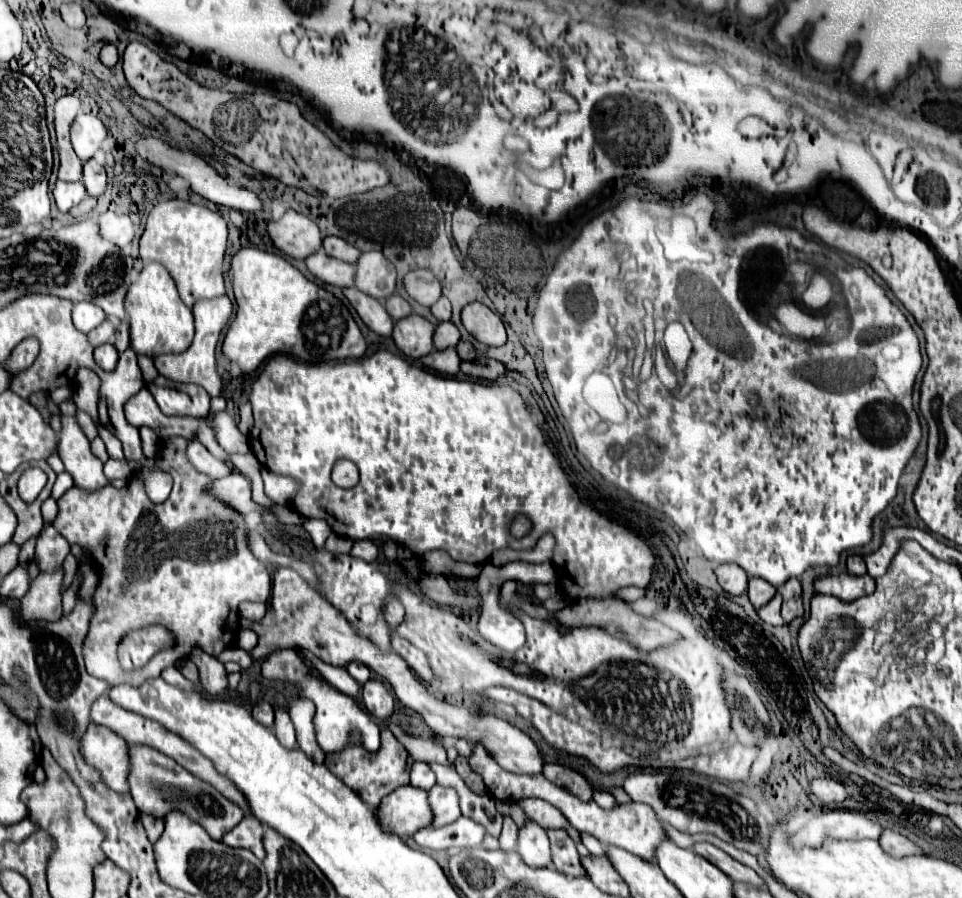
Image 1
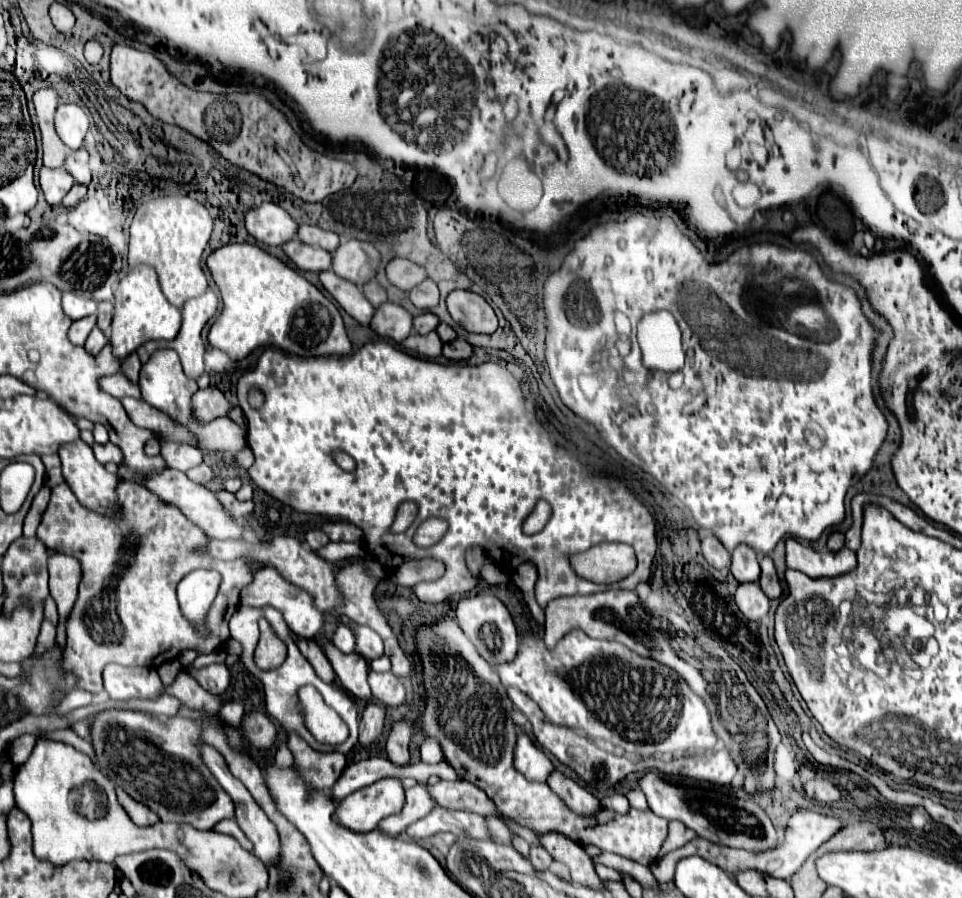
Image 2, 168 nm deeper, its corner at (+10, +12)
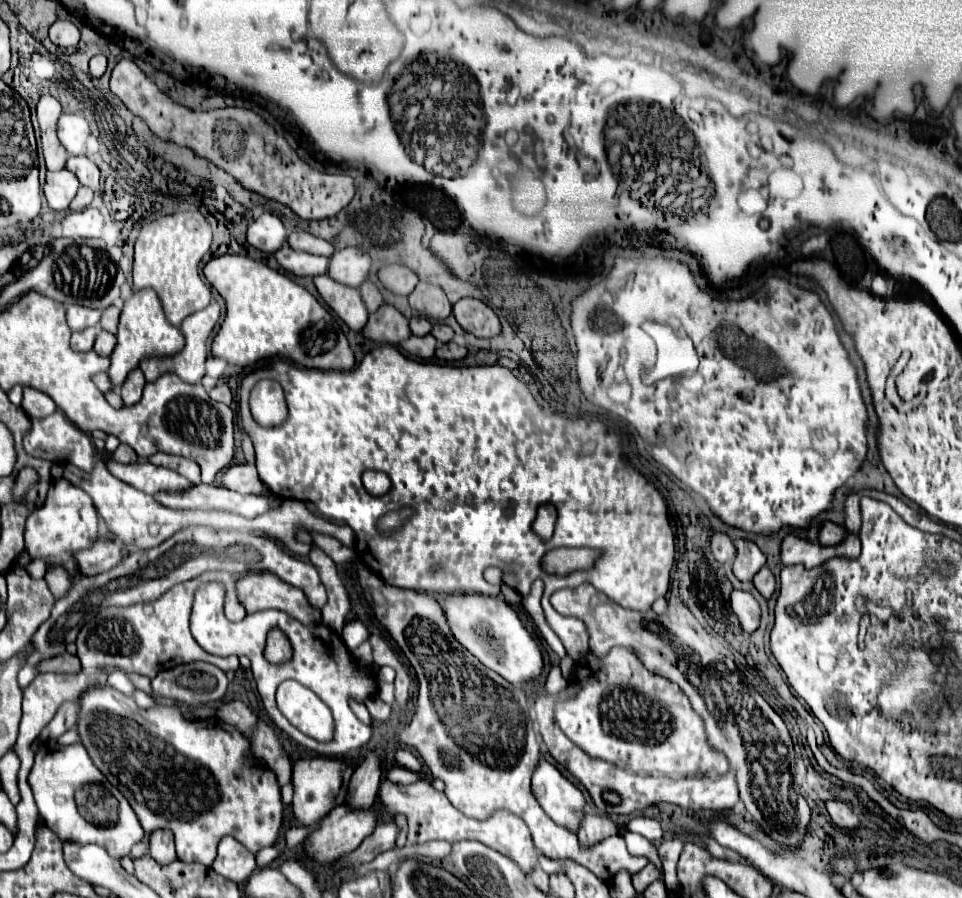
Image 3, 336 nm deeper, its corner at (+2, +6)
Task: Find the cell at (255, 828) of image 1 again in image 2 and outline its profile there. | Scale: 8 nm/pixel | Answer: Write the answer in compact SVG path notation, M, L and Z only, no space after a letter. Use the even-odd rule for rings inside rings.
M226 818L226 820L218 822L218 824L214 826L214 830L216 830L216 832L220 832L220 834L230 834L230 836L234 836L234 838L242 844L242 848L246 848L248 852L254 848L254 846L252 846L252 842L246 838L246 834L242 834L242 830L238 828L238 824L236 824L236 820L234 820L234 818Z

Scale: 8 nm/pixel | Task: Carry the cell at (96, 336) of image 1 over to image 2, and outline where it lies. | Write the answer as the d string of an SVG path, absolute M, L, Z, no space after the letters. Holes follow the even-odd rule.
M92 314L92 316L86 316L86 318L80 318L80 320L76 320L76 322L72 322L70 332L68 332L70 342L74 342L74 344L78 344L78 346L84 346L86 338L88 338L88 334L92 332L94 326L96 326L96 316L94 316L94 314Z

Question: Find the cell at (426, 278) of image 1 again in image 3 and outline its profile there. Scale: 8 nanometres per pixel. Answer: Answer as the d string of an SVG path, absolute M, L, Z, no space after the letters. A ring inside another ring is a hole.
M398 264L382 266L378 270L378 280L384 284L386 290L400 294L400 296L408 296L418 284L418 276L410 268L398 266Z

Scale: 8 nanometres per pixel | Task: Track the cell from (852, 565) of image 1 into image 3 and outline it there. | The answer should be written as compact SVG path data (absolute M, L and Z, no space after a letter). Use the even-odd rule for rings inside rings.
M824 522L822 524L822 528L820 528L820 534L818 534L818 538L820 538L820 542L822 544L826 544L826 546L834 546L834 544L838 544L838 542L842 542L842 538L846 536L846 530L844 530L844 526L840 526L840 524L834 524L834 522Z

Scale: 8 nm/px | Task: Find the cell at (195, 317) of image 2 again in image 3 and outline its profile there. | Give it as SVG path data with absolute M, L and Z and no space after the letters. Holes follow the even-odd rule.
M216 302L208 304L208 308L204 308L204 310L196 312L196 314L192 314L190 318L186 318L180 324L180 330L182 330L184 340L186 340L186 346L184 346L184 350L180 354L176 354L172 358L146 358L146 360L140 362L140 370L144 372L146 382L154 382L158 376L162 376L166 372L174 372L178 378L182 378L188 384L200 382L202 376L204 376L204 362L206 362L206 354L208 354L206 352L206 340L208 340L212 328L216 326L218 318L220 318L220 306Z

